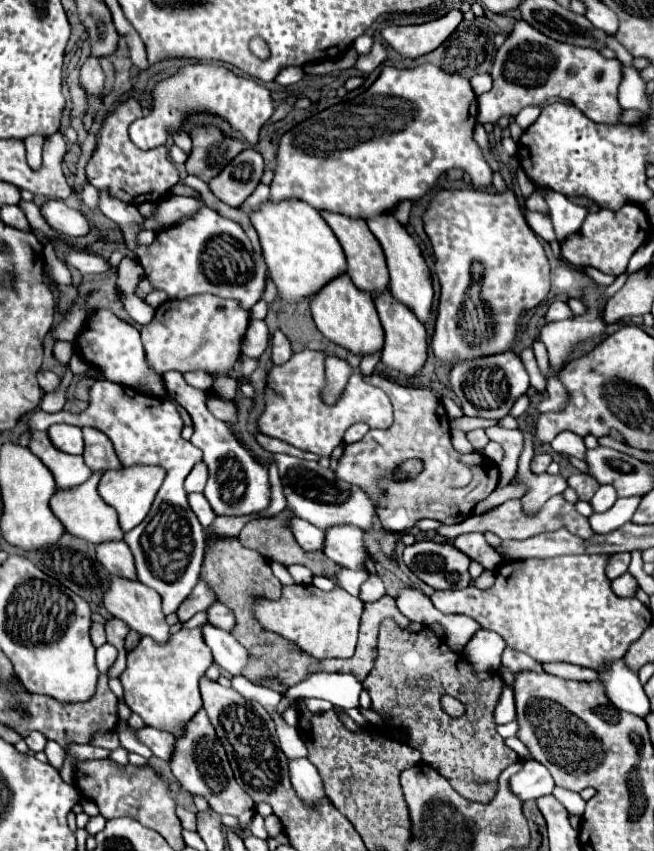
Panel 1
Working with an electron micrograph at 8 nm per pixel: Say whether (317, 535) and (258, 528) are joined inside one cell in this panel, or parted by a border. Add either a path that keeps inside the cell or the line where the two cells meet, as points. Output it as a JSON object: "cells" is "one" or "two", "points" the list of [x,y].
{"cells":"two","points":[[292,516],[286,518],[286,528],[289,528],[291,530],[291,533],[293,533],[293,537],[295,537],[297,543],[305,551],[322,552]]}

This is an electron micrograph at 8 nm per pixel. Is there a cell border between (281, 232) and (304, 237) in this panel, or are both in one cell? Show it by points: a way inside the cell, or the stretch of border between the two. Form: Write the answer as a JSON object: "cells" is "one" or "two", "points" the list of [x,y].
{"cells":"one","points":[[281,233]]}

